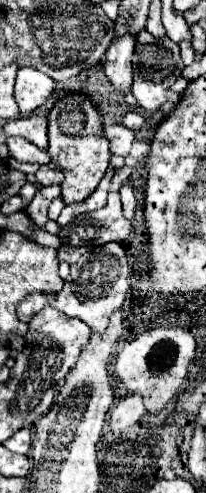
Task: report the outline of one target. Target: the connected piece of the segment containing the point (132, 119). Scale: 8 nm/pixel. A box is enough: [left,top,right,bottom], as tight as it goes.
[122,111,146,131]

